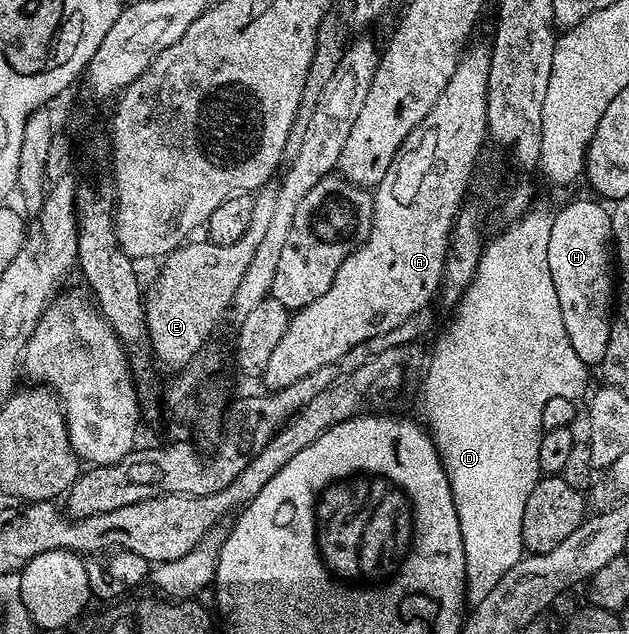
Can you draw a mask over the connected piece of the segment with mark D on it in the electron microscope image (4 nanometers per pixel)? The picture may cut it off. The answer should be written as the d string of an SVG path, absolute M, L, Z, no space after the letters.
M533 206L521 217L513 220L506 231L494 238L483 248L474 278L468 288L462 293L456 306L454 318L450 326L442 333L434 354L430 357L430 366L426 369L426 378L422 381L422 413L426 416L425 428L434 441L436 451L442 460L444 471L448 475L448 483L452 487L452 499L456 503L456 519L460 521L460 535L464 541L464 575L466 576L466 605L473 607L480 604L496 583L516 567L516 563L524 556L522 543L522 524L524 523L524 503L528 503L528 495L540 480L540 439L544 432L542 427L542 412L548 399L579 400L578 396L586 389L590 381L591 370L572 351L572 343L568 343L568 331L564 331L564 315L560 315L560 299L556 299L556 283L552 283L552 271L548 271L548 242L551 235L553 214L544 207Z

